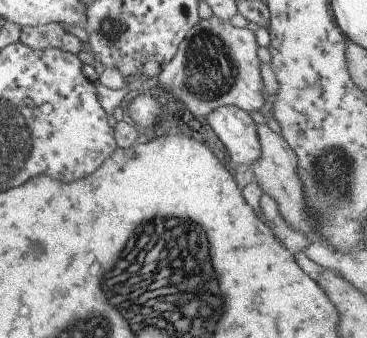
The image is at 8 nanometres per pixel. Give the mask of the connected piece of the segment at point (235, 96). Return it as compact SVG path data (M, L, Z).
M211 16L207 20L199 20L181 42L175 57L156 78L157 88L163 90L172 100L185 104L187 110L195 116L208 116L219 106L237 106L247 113L260 112L266 103L263 100L263 80L261 77L261 60L259 60L259 44L251 28L235 28L229 21Z

